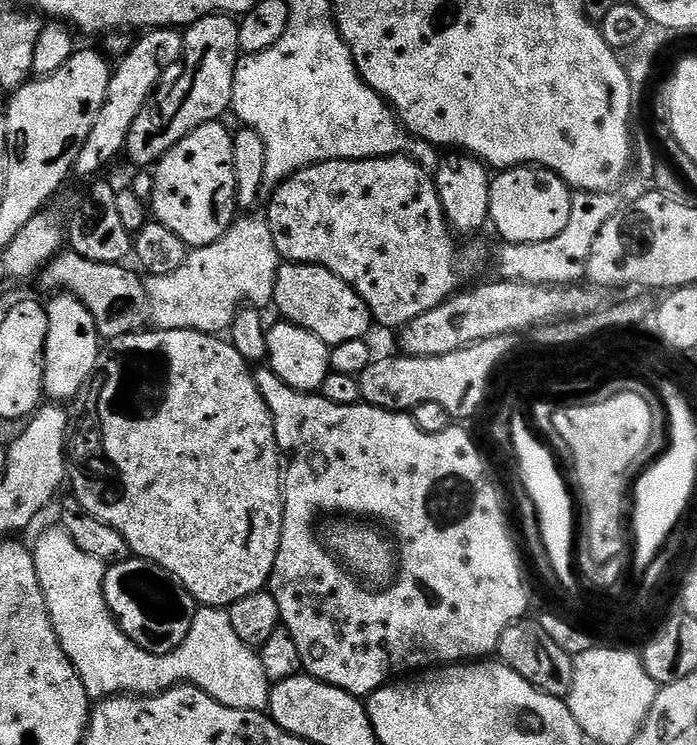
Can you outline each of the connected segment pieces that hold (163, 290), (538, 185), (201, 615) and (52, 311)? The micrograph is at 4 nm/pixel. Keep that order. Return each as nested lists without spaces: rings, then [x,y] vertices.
[[[244,214],[218,242],[189,251],[186,262],[174,274],[144,280],[147,315],[157,329],[194,330],[224,334],[231,329],[236,313],[245,306],[271,305],[276,275],[282,258],[274,246],[267,215]]]
[[[505,168],[492,176],[488,218],[503,243],[546,242],[550,238],[558,238],[566,222],[570,222],[573,195],[573,189],[568,187],[568,183],[548,168]]]
[[[63,526],[48,528],[34,543],[36,569],[40,575],[40,585],[46,598],[48,613],[52,619],[54,630],[62,642],[62,650],[70,658],[74,670],[82,678],[89,697],[99,702],[109,696],[151,696],[164,692],[178,684],[191,684],[193,688],[201,688],[210,698],[222,702],[227,708],[238,710],[254,710],[264,712],[268,707],[268,699],[272,696],[273,685],[266,678],[266,670],[262,670],[260,653],[257,649],[246,646],[242,638],[231,624],[227,611],[223,608],[201,607],[190,626],[190,634],[170,654],[150,654],[139,648],[125,632],[120,629],[110,606],[104,597],[104,573],[106,566],[98,558],[86,554],[86,550],[78,550],[78,542],[70,538]]]
[[[56,294],[47,301],[49,329],[46,330],[44,352],[43,395],[52,402],[69,402],[84,388],[102,356],[102,338],[90,318],[90,310],[67,294]]]

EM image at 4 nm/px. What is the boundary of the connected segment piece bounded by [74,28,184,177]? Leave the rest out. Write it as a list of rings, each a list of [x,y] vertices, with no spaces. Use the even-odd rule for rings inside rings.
[[[153,28],[145,31],[141,40],[133,43],[132,49],[119,57],[112,69],[110,86],[106,90],[106,102],[102,110],[98,110],[98,118],[82,145],[76,159],[75,175],[95,177],[116,155],[123,153],[128,147],[130,126],[134,126],[134,118],[142,114],[142,110],[153,99],[152,91],[156,83],[164,76],[164,71],[171,64],[179,65],[184,54],[183,35],[175,28]],[[120,64],[120,65],[119,65]]]

